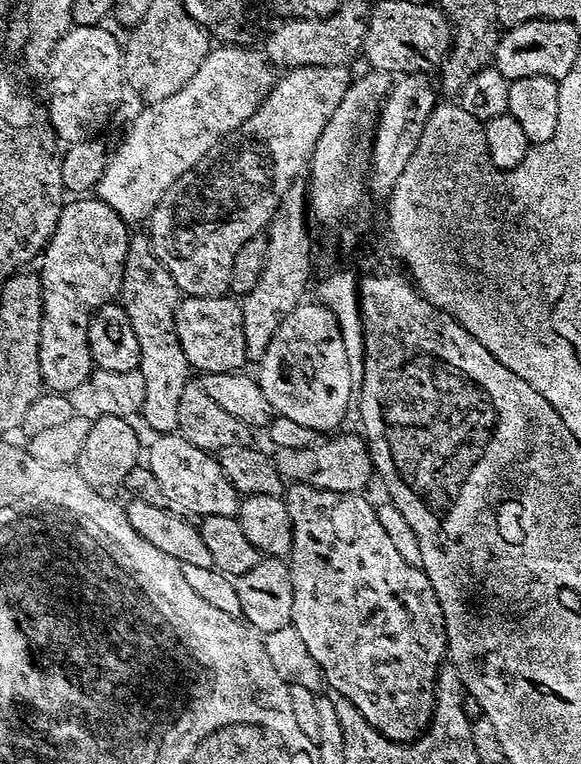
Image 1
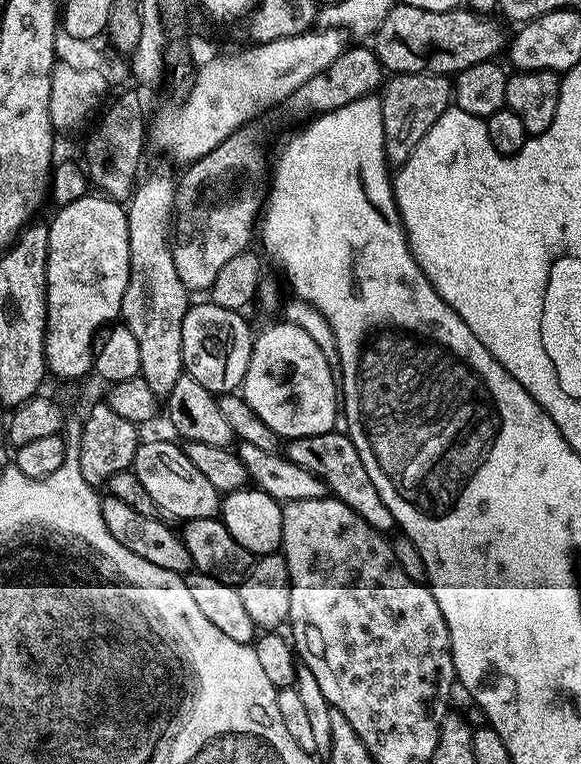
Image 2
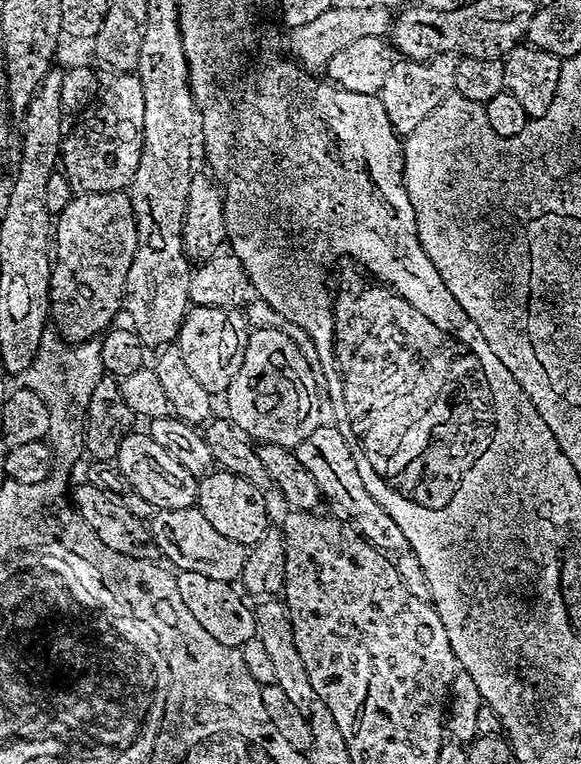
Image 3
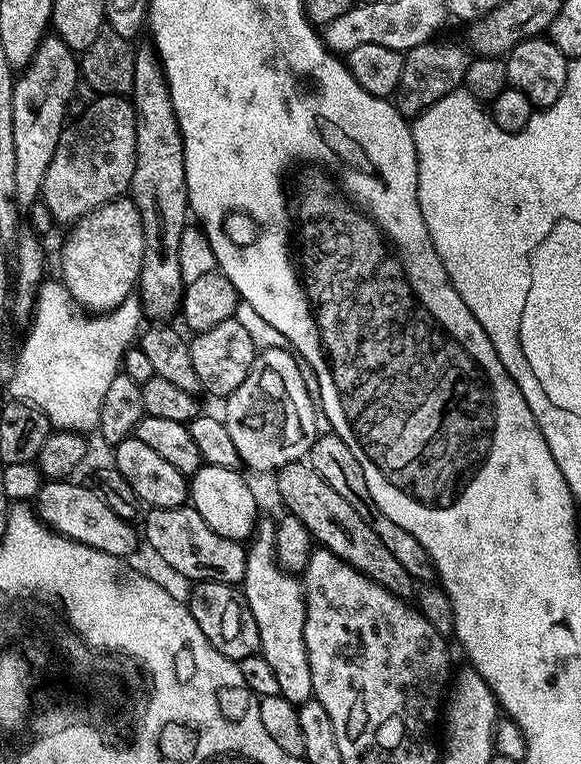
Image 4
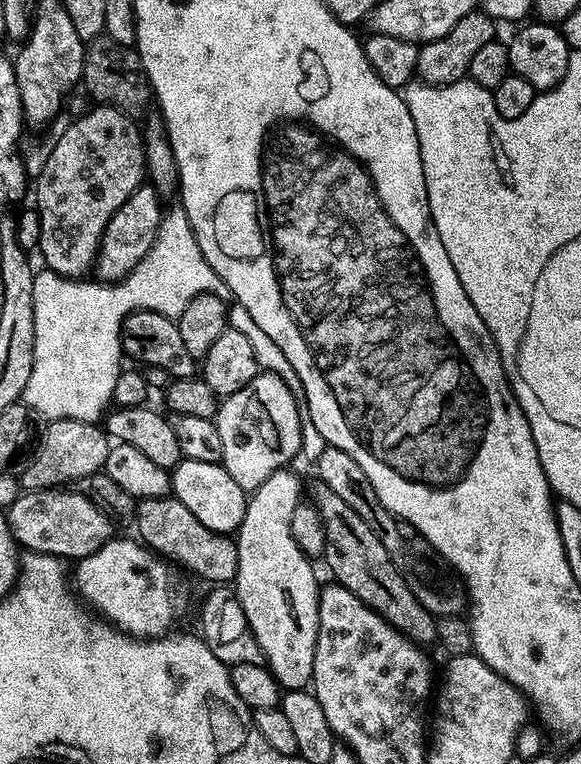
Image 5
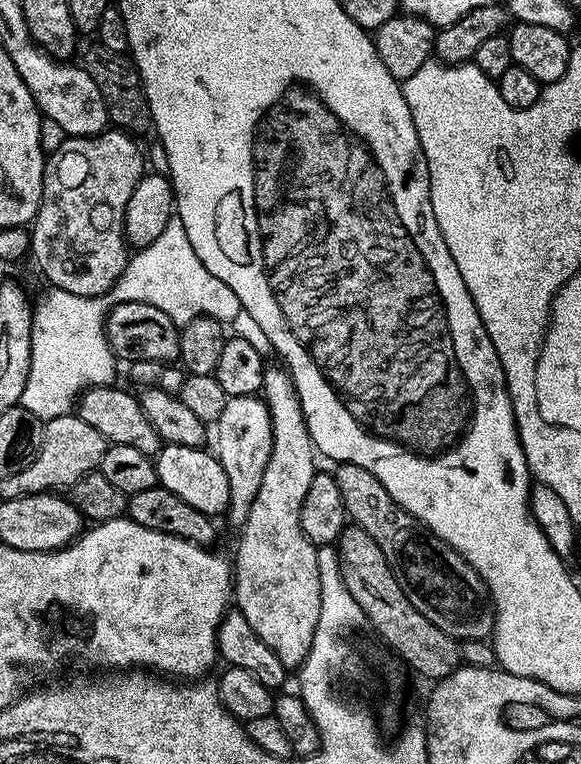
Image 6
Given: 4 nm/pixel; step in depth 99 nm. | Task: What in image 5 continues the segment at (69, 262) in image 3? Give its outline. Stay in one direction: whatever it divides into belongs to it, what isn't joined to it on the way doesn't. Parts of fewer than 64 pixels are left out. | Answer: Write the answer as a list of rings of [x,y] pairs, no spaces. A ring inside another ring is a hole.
[[[151,183],[141,184],[139,190],[126,198],[124,205],[110,218],[106,230],[100,239],[100,252],[96,255],[95,275],[104,282],[115,282],[142,262],[142,258],[156,241],[156,229],[160,226],[162,207],[160,208],[161,193],[152,187]]]

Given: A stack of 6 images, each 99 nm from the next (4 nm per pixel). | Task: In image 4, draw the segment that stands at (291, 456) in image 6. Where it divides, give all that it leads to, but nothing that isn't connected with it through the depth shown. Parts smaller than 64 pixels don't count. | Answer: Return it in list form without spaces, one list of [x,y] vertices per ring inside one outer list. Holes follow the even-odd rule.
[[[261,519],[257,523],[254,539],[247,545],[247,549],[242,591],[244,601],[250,606],[250,614],[254,614],[254,622],[258,626],[259,655],[270,662],[270,670],[274,670],[274,678],[278,678],[280,695],[291,704],[305,704],[307,700],[313,699],[313,695],[304,637],[306,602],[303,583],[293,573],[281,568],[276,560],[276,525],[272,520]]]

